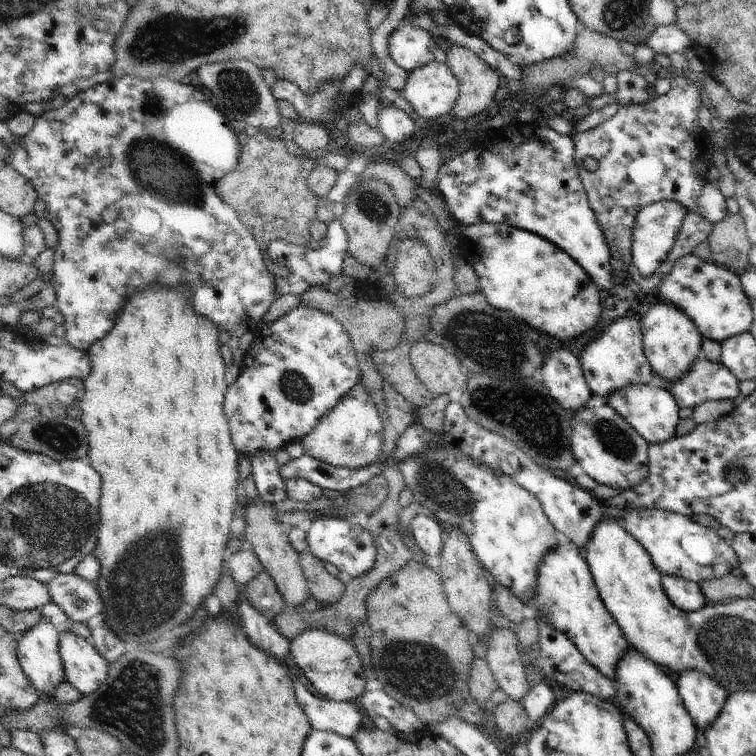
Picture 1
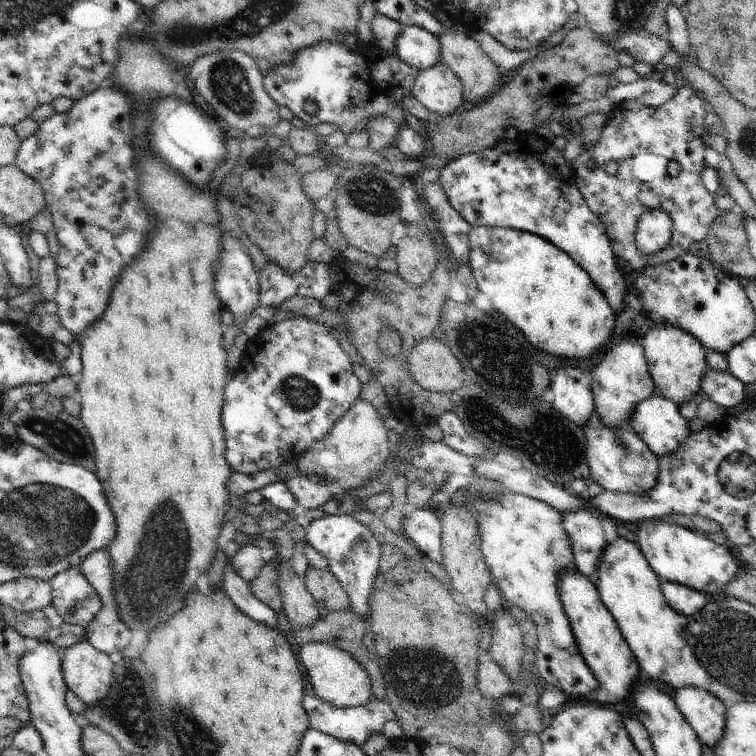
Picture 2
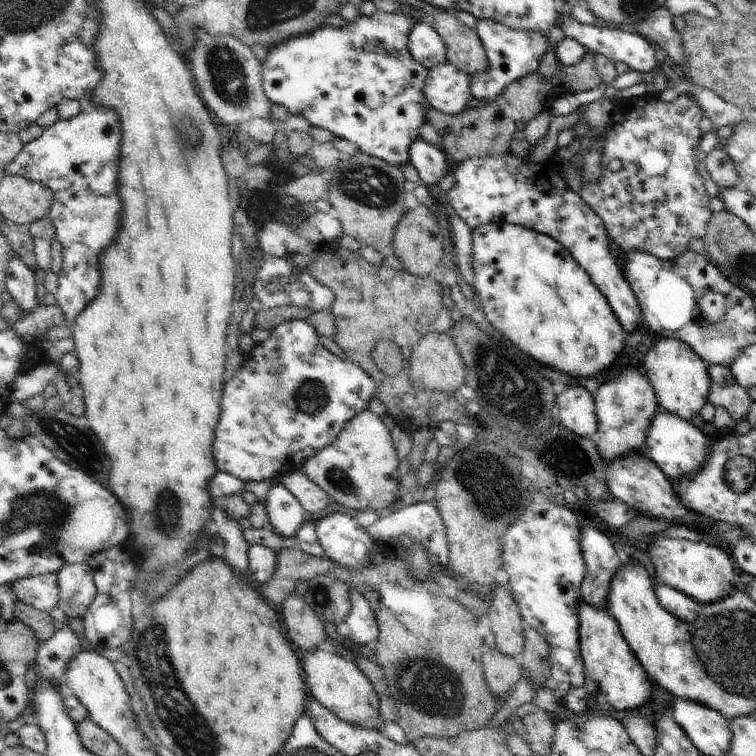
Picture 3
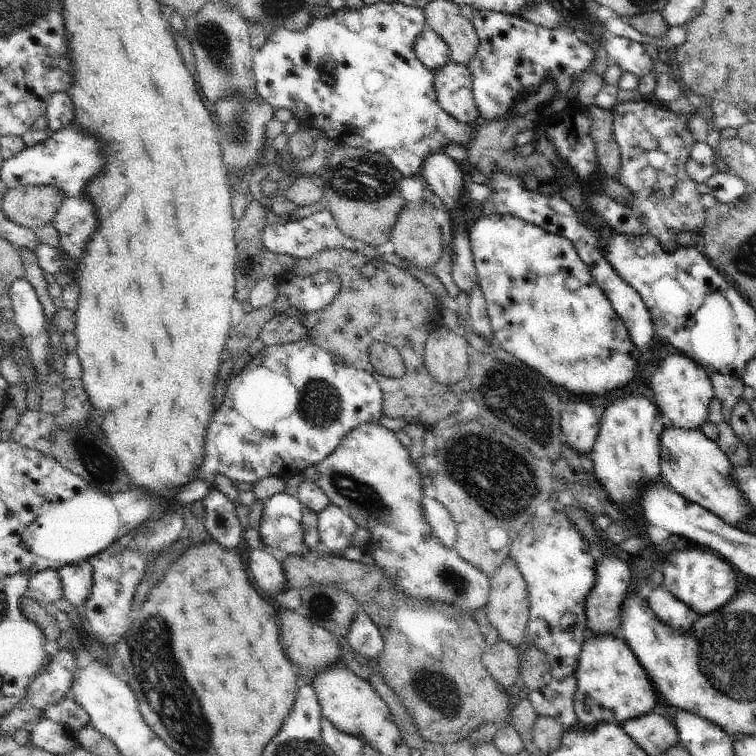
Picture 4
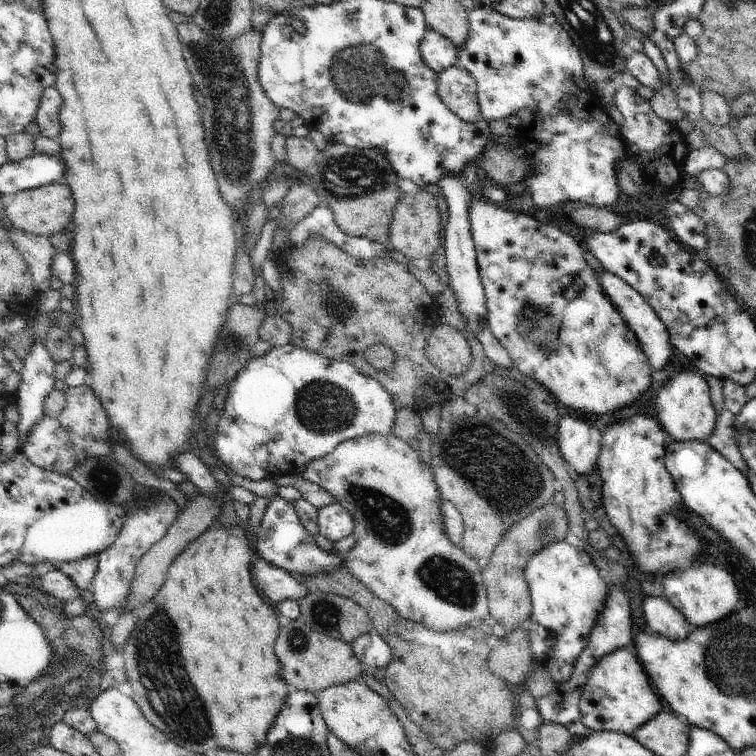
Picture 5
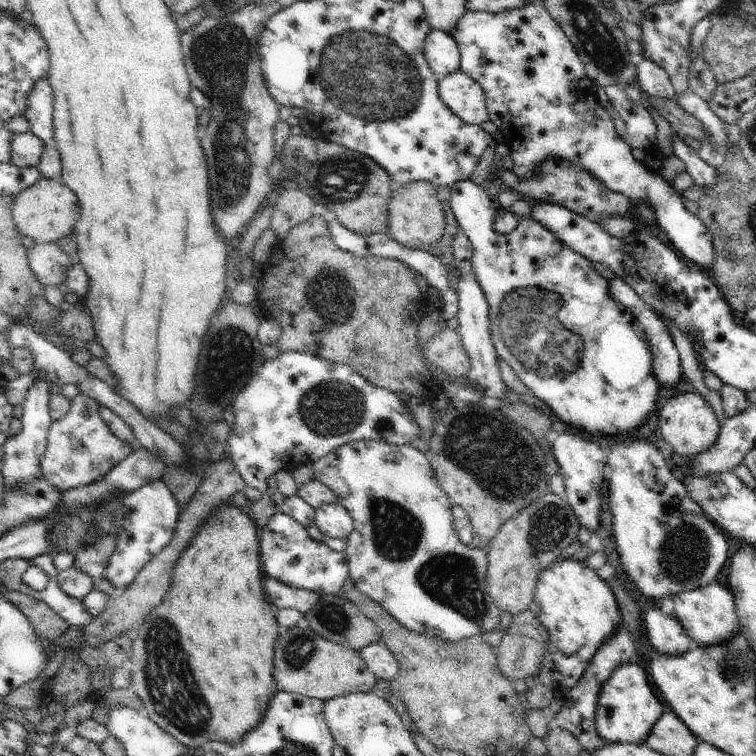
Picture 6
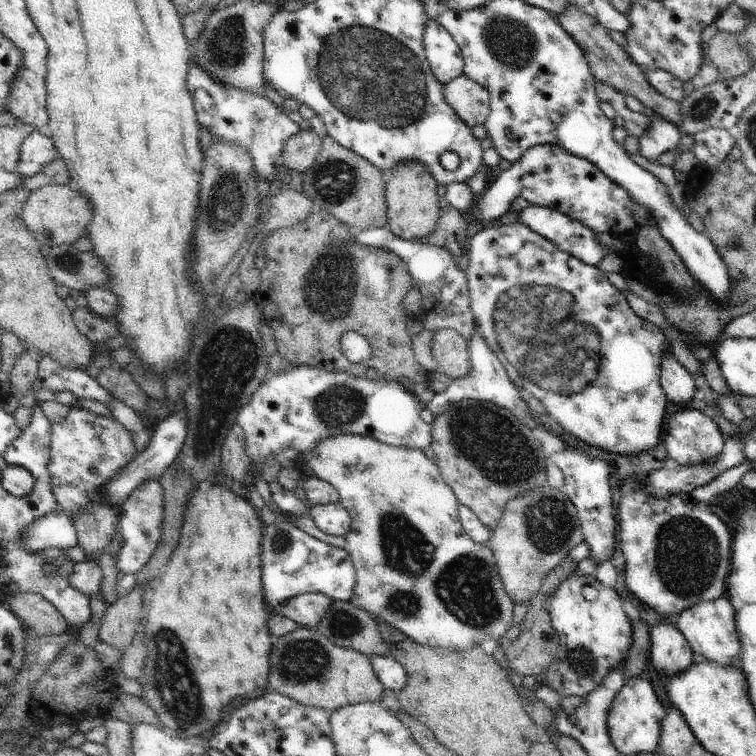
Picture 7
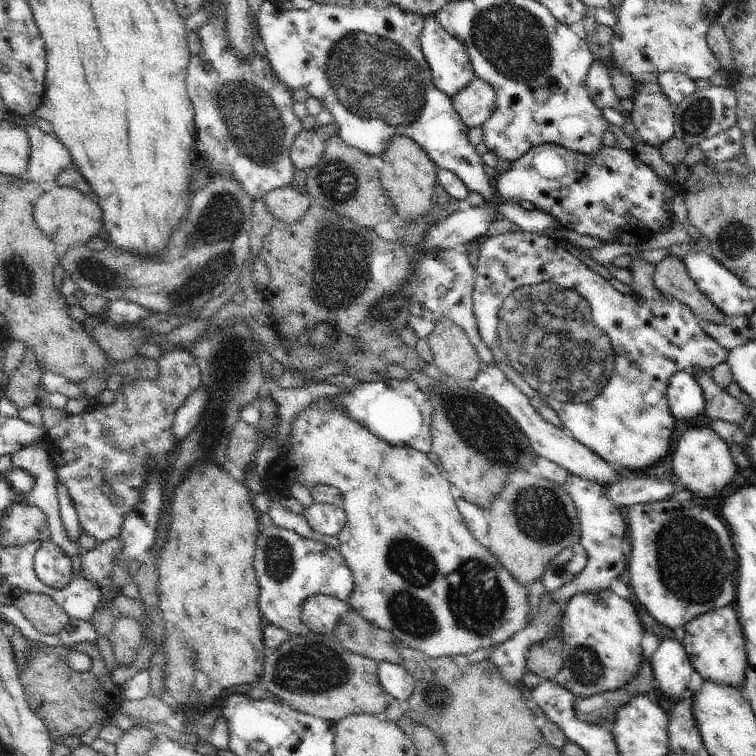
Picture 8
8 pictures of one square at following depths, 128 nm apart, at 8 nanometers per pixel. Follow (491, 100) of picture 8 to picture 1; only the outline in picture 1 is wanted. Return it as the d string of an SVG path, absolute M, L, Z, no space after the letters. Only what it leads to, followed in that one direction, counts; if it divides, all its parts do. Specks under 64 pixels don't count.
M434 61L409 73L400 94L420 118L434 121L454 108L459 82L447 63Z

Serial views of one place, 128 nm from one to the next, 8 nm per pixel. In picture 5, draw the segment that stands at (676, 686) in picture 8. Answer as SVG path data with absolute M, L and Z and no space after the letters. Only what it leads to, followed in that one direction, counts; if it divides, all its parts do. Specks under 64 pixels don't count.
M650 597L644 600L644 618L654 634L660 634L672 642L682 642L694 632L692 624L676 610L665 597Z

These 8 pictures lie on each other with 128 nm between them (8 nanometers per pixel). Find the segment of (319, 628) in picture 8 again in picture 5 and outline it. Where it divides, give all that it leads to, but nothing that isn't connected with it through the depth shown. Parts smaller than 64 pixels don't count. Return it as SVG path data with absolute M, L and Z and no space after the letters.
M256 557L254 566L254 578L258 588L276 604L284 600L294 600L300 602L308 596L309 589L304 586L302 580L292 576L286 570L280 570L279 566L274 566L266 562L264 558Z

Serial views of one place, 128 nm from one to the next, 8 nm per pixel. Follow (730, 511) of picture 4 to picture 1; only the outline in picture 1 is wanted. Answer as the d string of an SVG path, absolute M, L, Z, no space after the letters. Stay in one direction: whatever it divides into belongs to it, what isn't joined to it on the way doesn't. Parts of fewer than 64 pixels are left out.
M650 383L647 385L635 384L616 390L607 400L610 405L649 445L668 442L676 438L676 426L680 420L681 409L668 390L656 388Z

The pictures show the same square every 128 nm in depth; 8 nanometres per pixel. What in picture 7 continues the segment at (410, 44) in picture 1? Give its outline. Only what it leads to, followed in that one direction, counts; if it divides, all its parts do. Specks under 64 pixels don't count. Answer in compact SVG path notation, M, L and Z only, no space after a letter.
M429 18L423 34L425 57L434 76L444 85L464 74L464 58L452 35L440 26L437 20Z

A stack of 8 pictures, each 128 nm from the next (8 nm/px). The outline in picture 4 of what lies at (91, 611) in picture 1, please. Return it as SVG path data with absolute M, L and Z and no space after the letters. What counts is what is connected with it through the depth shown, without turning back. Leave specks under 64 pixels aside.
M80 561L56 570L64 586L64 598L69 604L81 609L90 596L93 586L93 566L89 561Z

